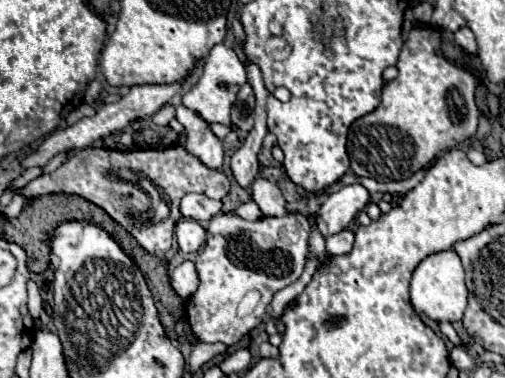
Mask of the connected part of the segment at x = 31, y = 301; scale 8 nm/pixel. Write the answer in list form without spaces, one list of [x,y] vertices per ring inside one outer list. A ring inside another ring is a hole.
[[[30,280],[27,284],[28,290],[28,309],[33,319],[40,318],[41,313],[44,311],[43,300],[40,295],[40,289],[37,284]]]

